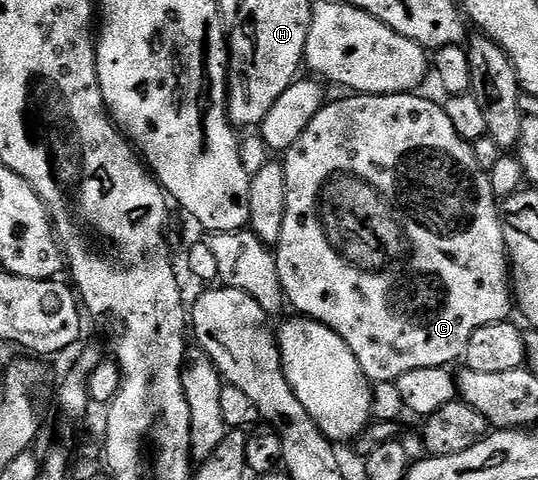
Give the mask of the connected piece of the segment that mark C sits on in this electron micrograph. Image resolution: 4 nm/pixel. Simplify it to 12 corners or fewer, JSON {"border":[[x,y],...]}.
{"border":[[440,101],[284,151],[290,307],[370,383],[510,317],[488,170]]}

